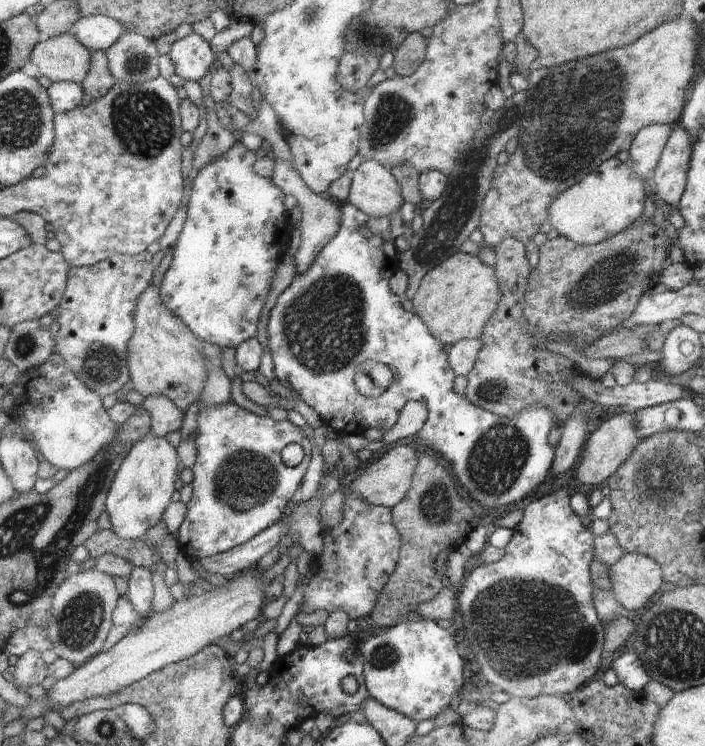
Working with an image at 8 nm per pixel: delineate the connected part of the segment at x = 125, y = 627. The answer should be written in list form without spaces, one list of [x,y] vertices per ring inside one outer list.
[[[122,595],[115,612],[110,638],[105,644],[105,651],[118,646],[118,643],[126,638],[126,635],[138,630],[144,622],[146,622],[145,616],[134,606],[129,595]]]

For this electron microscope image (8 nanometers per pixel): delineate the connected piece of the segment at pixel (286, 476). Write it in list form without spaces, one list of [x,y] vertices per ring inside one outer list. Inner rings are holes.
[[[236,403],[210,407],[202,411],[198,414],[198,428],[199,455],[196,466],[192,469],[194,493],[188,503],[189,509],[185,523],[177,534],[181,550],[191,561],[199,561],[232,551],[254,540],[280,522],[292,498],[294,500],[300,495],[300,487],[310,468],[312,450],[314,450],[313,442],[296,424],[291,421],[279,421],[272,416],[258,416]],[[292,442],[298,442],[305,450],[303,462],[296,467],[288,466],[282,458],[282,452]]]

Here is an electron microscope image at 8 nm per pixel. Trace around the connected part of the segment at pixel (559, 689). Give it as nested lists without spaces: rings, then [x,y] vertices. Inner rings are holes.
[[[546,488],[533,499],[527,500],[523,508],[524,516],[520,523],[513,529],[515,534],[506,548],[506,555],[498,562],[484,563],[473,569],[468,576],[464,577],[460,588],[456,594],[456,602],[462,612],[464,628],[466,628],[466,638],[470,642],[470,648],[480,662],[480,676],[489,686],[498,686],[500,690],[507,692],[510,697],[534,698],[540,695],[558,695],[568,694],[577,688],[592,681],[592,676],[598,672],[600,662],[602,662],[602,651],[605,639],[605,626],[598,618],[594,603],[593,594],[595,586],[591,579],[590,565],[595,554],[593,553],[593,540],[595,535],[590,528],[584,528],[580,521],[581,516],[576,514],[570,506],[570,497],[566,489],[558,490]]]

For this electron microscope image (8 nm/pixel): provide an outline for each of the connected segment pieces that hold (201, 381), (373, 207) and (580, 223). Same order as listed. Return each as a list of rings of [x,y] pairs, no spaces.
[[[150,286],[141,296],[136,310],[137,330],[129,344],[129,363],[135,388],[144,397],[170,397],[184,413],[192,404],[202,400],[209,384],[207,344],[186,321],[166,304],[161,287]]]
[[[379,160],[364,161],[351,175],[352,204],[375,219],[400,213],[405,203],[404,192],[390,168]]]
[[[655,124],[640,129],[629,148],[630,160],[622,163],[616,157],[605,160],[580,182],[556,197],[549,208],[549,223],[560,236],[579,245],[595,245],[626,230],[642,217],[644,202],[654,167],[667,146],[673,126]]]

